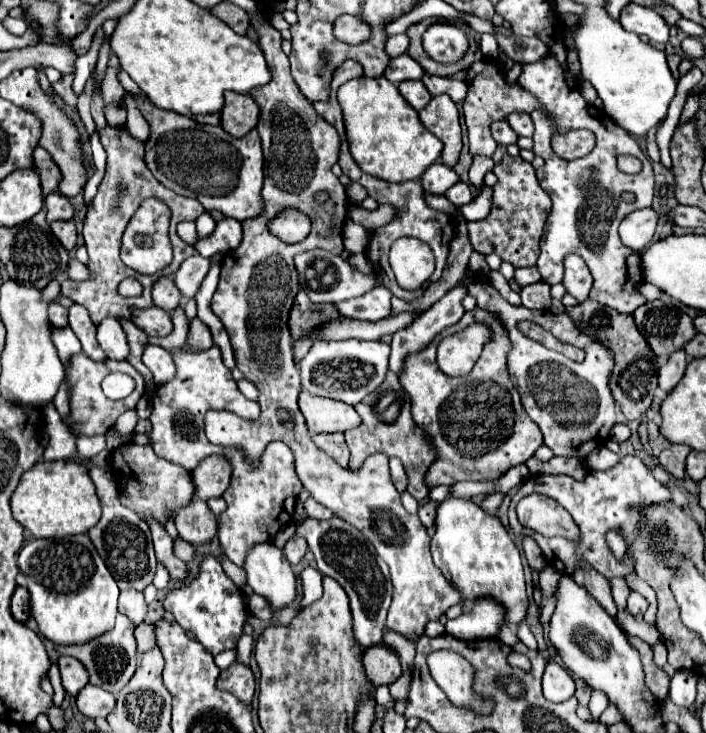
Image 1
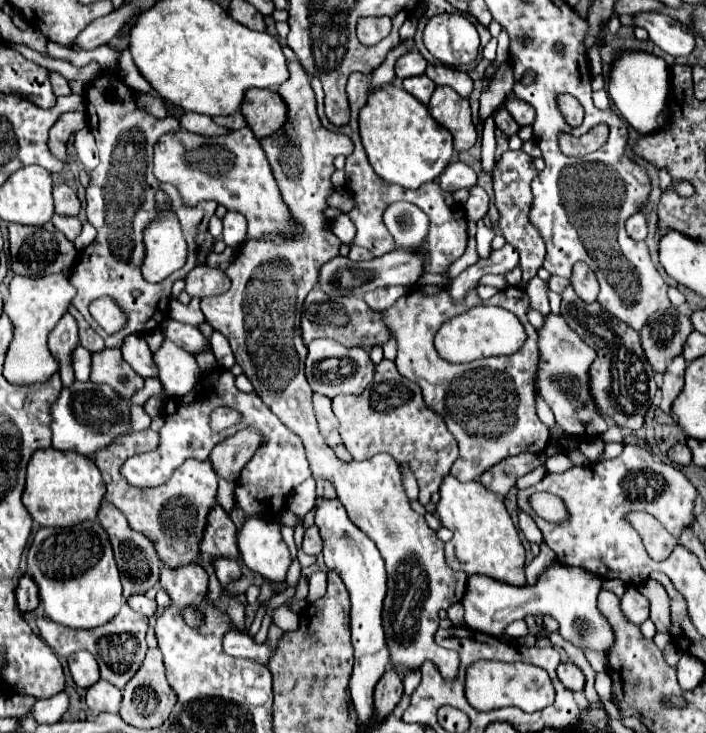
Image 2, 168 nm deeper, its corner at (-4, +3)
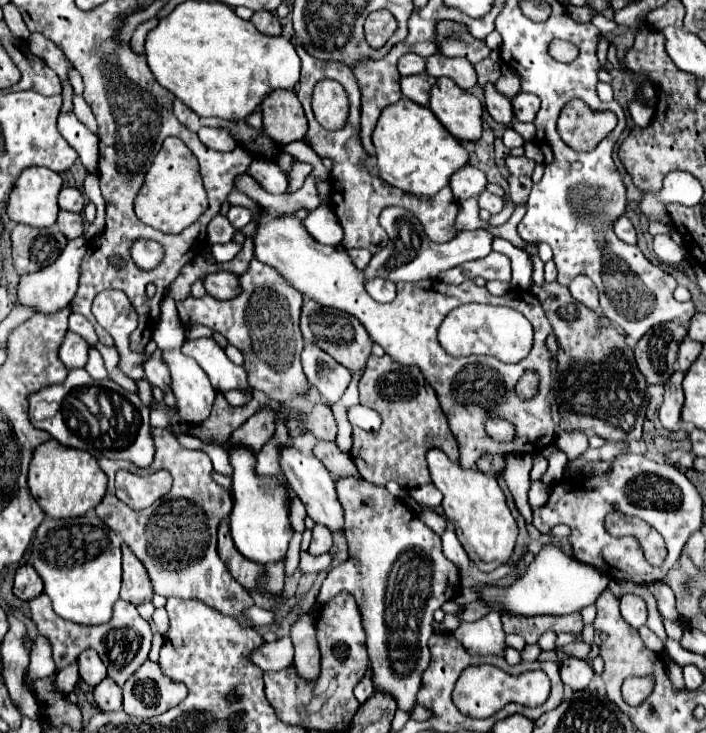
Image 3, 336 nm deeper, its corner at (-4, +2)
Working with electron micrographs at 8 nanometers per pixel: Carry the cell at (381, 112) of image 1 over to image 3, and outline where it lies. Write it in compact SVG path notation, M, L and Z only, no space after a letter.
M401 98L387 106L373 130L373 146L377 154L379 176L411 194L433 196L449 184L453 172L467 164L467 150L443 128L435 114L427 106L419 106Z

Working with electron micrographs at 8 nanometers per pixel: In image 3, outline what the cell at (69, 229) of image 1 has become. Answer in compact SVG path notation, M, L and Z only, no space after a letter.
M61 210L61 212L59 212L59 218L57 218L57 228L65 234L67 240L75 240L75 238L83 236L83 232L85 232L83 216Z

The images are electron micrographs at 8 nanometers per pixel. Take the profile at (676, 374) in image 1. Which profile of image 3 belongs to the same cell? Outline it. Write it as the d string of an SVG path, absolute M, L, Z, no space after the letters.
M675 370L669 376L669 382L665 382L665 400L659 408L659 420L667 430L679 430L681 422L681 406L683 406L683 372Z

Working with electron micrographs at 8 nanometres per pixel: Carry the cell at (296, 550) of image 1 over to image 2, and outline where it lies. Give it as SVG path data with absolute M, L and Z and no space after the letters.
M317 525L309 527L305 531L305 539L303 539L303 547L301 547L307 555L319 555L323 551L323 541L321 541L321 535L319 535L319 529Z

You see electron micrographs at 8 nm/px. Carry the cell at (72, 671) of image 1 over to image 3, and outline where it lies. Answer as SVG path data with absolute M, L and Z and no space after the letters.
M95 650L81 652L77 664L79 664L79 678L89 686L97 686L107 676L107 668Z

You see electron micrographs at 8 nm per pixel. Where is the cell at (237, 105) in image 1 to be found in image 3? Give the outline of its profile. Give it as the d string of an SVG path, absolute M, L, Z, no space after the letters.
M273 90L261 102L263 130L275 144L303 140L307 134L307 118L293 90Z

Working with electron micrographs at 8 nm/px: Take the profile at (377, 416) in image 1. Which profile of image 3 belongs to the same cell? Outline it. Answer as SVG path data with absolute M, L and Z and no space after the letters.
M369 356L367 370L359 380L359 400L363 406L379 412L383 424L377 432L365 432L353 426L351 458L361 474L375 484L387 484L395 480L399 486L411 490L423 484L431 484L425 454L431 448L443 450L451 462L459 458L459 446L449 430L447 418L437 402L437 396L427 388L423 374L417 368L405 368L391 356Z

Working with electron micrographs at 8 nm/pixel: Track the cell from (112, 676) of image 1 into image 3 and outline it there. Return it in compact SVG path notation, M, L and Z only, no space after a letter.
M47 594L33 598L29 602L29 606L31 606L31 620L35 622L39 634L49 640L51 650L53 650L53 660L59 670L67 668L71 662L75 662L75 658L83 650L93 648L93 650L97 650L99 658L105 662L107 676L113 678L119 686L123 686L127 682L127 678L133 676L135 670L147 660L149 648L151 648L151 626L147 620L143 620L139 616L137 608L125 600L119 600L113 606L111 620L101 626L81 626L81 624L67 622L63 618L57 618L57 614L53 614Z

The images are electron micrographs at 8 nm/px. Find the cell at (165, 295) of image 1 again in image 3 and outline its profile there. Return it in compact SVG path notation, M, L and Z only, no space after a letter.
M215 272L215 274L207 274L203 278L203 286L207 290L209 296L217 298L217 300L229 300L233 296L239 294L239 280L235 274L231 272Z

